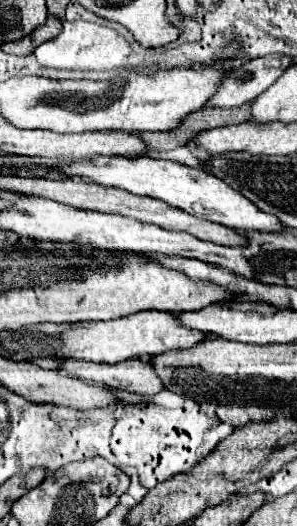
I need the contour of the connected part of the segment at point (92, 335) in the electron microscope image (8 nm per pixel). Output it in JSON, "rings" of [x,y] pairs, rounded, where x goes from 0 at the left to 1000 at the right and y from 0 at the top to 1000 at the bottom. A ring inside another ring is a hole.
{"rings":[[[475,591],[367,610],[259,614],[232,629],[192,637],[192,644],[212,652],[219,683],[286,683],[286,686],[340,686],[340,690],[394,690],[468,675],[529,675],[576,663],[630,663],[690,641],[697,637],[677,629],[609,622],[603,610],[556,591]]]}

